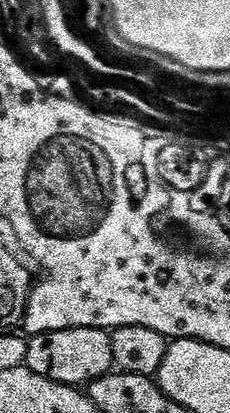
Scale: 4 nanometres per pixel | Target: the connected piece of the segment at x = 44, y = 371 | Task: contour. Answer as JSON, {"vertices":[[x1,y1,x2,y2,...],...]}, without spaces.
{"vertices":[[98,327,47,331,28,339,24,361,28,370,38,373,38,377,46,377,55,383,87,385,113,370,112,337,107,330]]}

